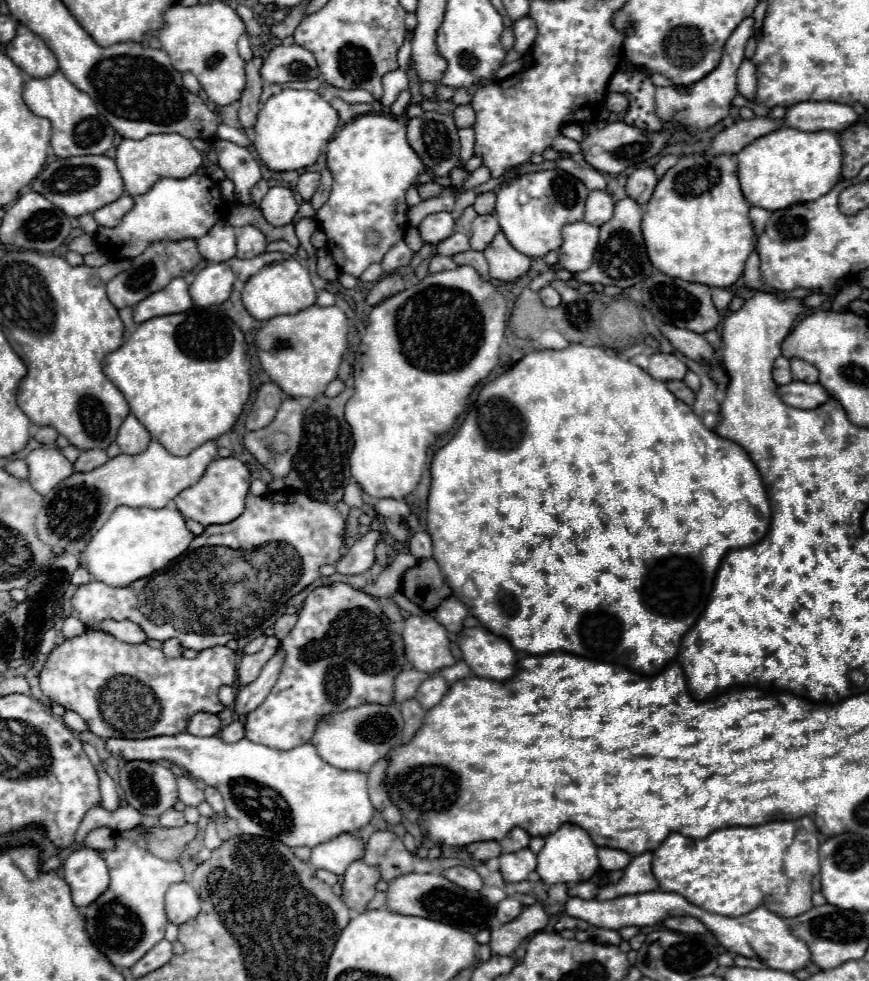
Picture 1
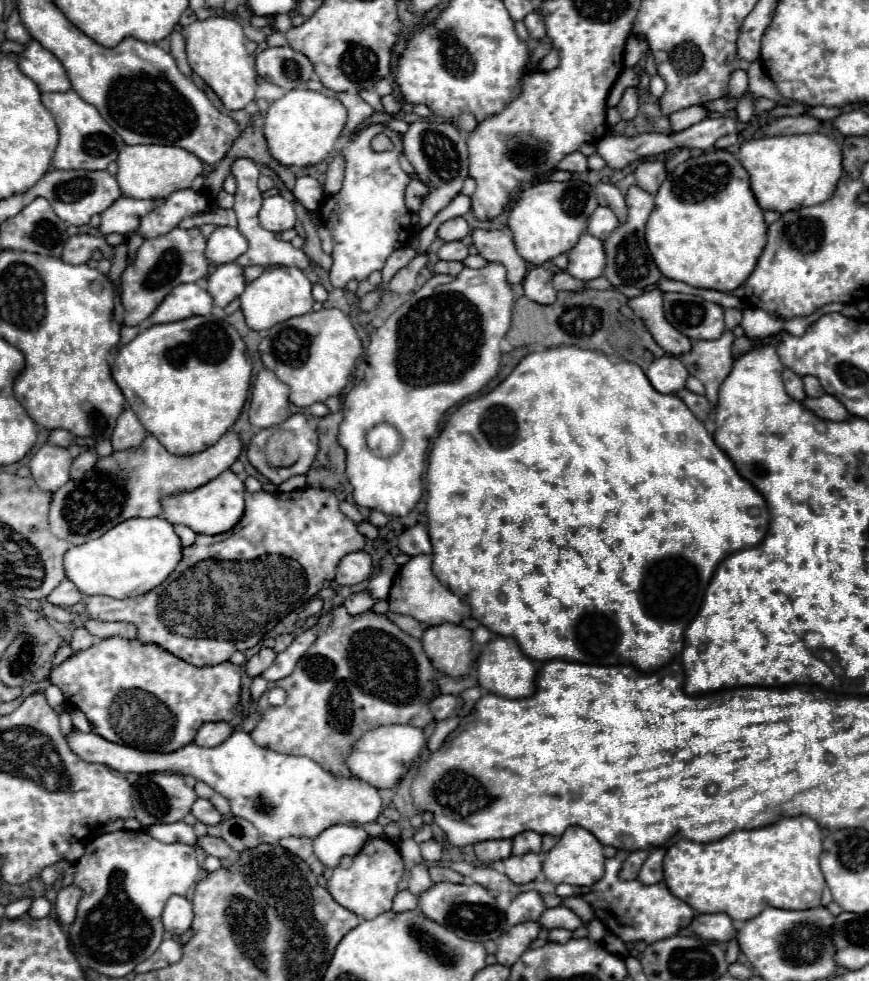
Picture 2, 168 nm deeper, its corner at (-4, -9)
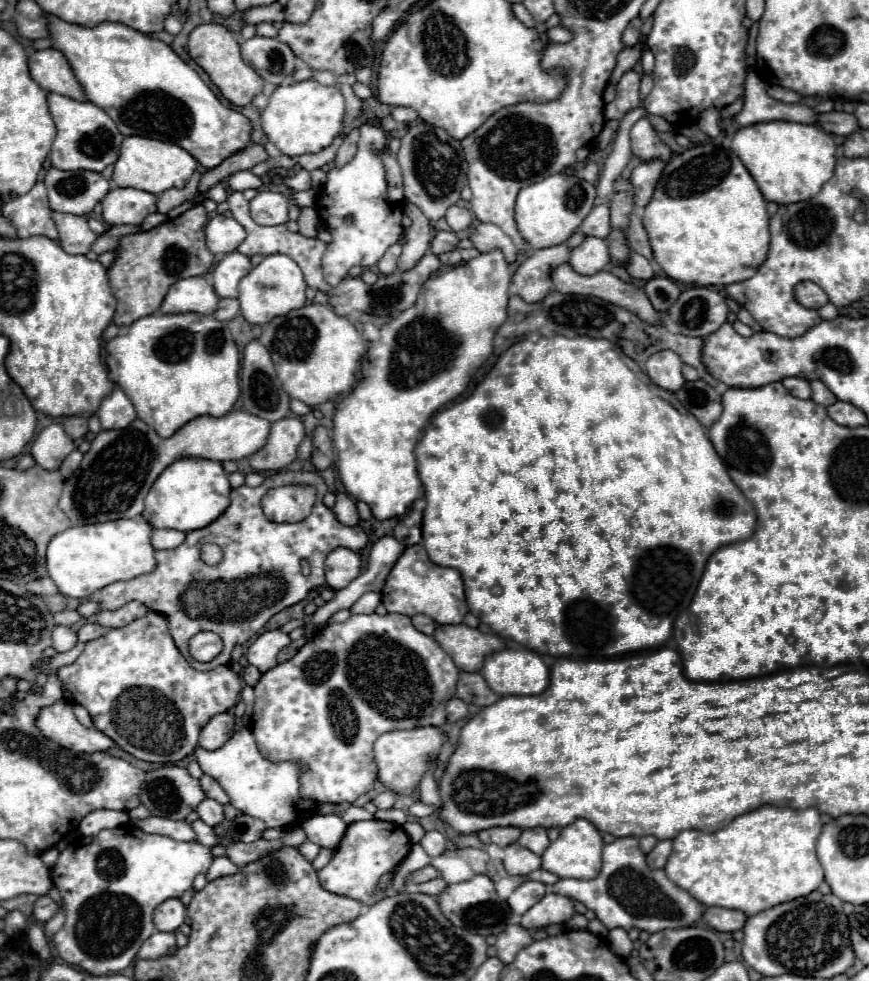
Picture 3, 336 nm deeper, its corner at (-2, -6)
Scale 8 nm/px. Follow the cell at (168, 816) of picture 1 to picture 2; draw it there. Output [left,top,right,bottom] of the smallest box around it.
[146,822,196,844]

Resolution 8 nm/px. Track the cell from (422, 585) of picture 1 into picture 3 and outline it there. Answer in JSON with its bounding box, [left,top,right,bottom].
[382,545,468,625]

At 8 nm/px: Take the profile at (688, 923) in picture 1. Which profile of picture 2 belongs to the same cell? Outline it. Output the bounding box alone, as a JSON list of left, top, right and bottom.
[690,912,738,942]

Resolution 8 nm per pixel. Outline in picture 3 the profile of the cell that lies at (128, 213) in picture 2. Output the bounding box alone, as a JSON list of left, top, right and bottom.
[102,187,156,227]

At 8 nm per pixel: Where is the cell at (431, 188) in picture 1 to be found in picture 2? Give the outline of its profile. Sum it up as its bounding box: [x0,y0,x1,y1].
[406,178,428,212]

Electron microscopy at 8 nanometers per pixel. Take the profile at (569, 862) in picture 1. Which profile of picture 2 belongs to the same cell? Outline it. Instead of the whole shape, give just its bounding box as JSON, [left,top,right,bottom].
[542,826,604,886]

